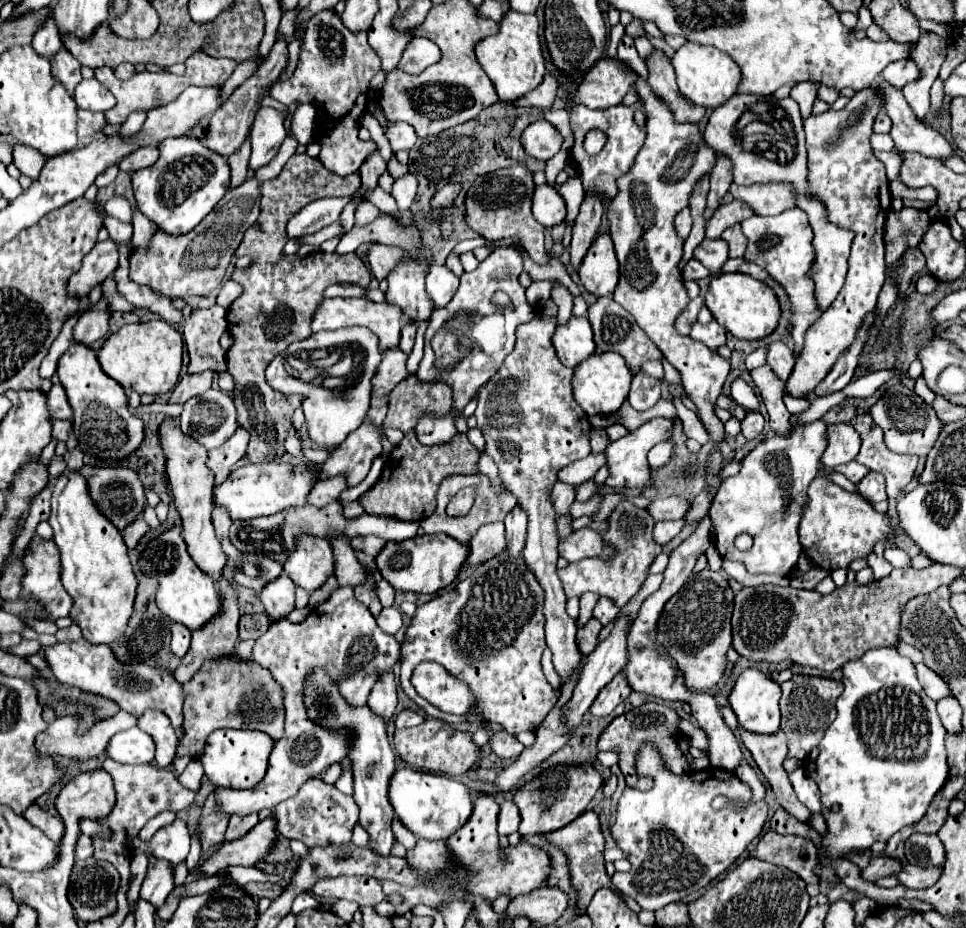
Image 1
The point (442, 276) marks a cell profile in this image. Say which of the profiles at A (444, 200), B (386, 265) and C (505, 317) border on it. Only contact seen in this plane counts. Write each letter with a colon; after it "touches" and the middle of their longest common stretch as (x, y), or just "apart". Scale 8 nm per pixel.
A: apart
B: apart
C: touches (452, 297)

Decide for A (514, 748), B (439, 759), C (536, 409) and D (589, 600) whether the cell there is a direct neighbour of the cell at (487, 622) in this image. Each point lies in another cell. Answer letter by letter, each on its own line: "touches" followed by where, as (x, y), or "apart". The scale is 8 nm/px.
A: touches (509, 732)
B: touches (442, 720)
C: touches (544, 596)
D: apart

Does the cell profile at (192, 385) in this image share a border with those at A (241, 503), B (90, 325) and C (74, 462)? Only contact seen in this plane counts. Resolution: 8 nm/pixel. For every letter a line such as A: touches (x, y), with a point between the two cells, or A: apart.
A: apart
B: apart
C: apart

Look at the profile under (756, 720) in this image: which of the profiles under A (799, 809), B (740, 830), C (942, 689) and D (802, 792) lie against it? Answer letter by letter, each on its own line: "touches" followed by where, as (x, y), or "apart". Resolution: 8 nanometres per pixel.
A: touches (757, 732)
B: apart
C: apart
D: apart

